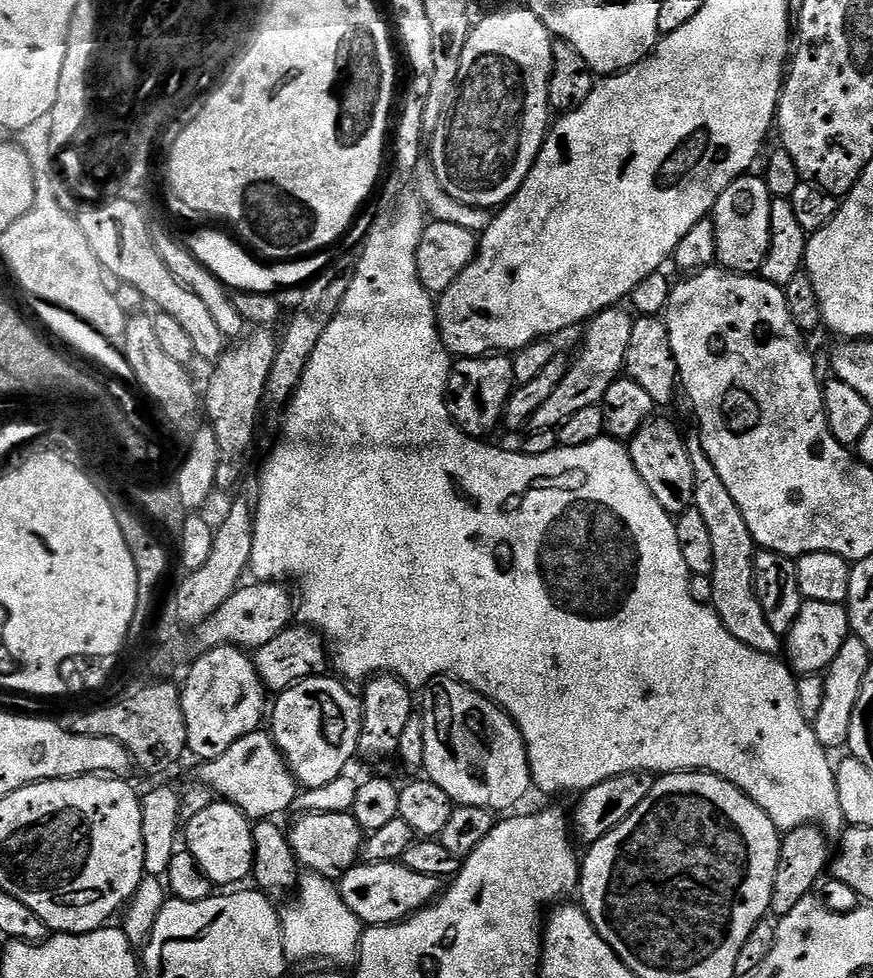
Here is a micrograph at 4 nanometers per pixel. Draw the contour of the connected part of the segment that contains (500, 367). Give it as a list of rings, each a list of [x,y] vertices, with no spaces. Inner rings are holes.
[[[504,354],[469,356],[453,363],[448,376],[448,409],[452,420],[468,436],[488,438],[496,427],[501,427],[504,409],[517,387],[511,359]]]

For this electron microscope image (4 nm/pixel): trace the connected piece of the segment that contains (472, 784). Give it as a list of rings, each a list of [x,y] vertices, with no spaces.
[[[442,676],[427,685],[426,693],[428,697],[424,700],[422,711],[424,713],[424,725],[426,726],[426,758],[424,759],[423,771],[426,773],[427,779],[432,780],[438,786],[442,786],[442,790],[446,790],[446,794],[451,798],[453,805],[456,806],[478,806],[479,808],[491,808],[499,810],[499,808],[512,808],[524,795],[527,794],[528,788],[533,787],[532,771],[528,765],[528,745],[524,742],[524,735],[520,733],[519,728],[512,721],[512,717],[498,707],[495,702],[485,698],[481,692],[475,692],[474,689],[468,687],[462,681],[451,676]]]

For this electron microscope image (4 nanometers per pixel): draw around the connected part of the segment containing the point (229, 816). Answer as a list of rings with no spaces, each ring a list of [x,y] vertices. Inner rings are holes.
[[[214,802],[206,806],[206,810],[194,814],[194,818],[186,821],[182,836],[188,839],[186,850],[212,880],[213,885],[228,884],[224,886],[240,886],[252,874],[254,862],[254,834],[253,821],[244,815],[241,808],[227,802]],[[188,828],[188,829],[187,829]]]

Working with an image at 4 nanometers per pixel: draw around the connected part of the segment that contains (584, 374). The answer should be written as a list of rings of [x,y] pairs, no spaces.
[[[607,308],[587,321],[586,328],[589,328],[589,332],[585,334],[584,345],[576,356],[577,364],[575,360],[569,367],[566,378],[558,385],[558,390],[554,390],[554,394],[550,394],[550,398],[546,398],[546,402],[542,402],[538,410],[534,410],[530,424],[535,431],[559,429],[560,425],[566,422],[566,418],[570,418],[570,414],[578,414],[578,410],[586,410],[586,406],[600,404],[606,390],[610,390],[615,380],[621,379],[628,362],[634,321],[633,313],[625,308]]]

